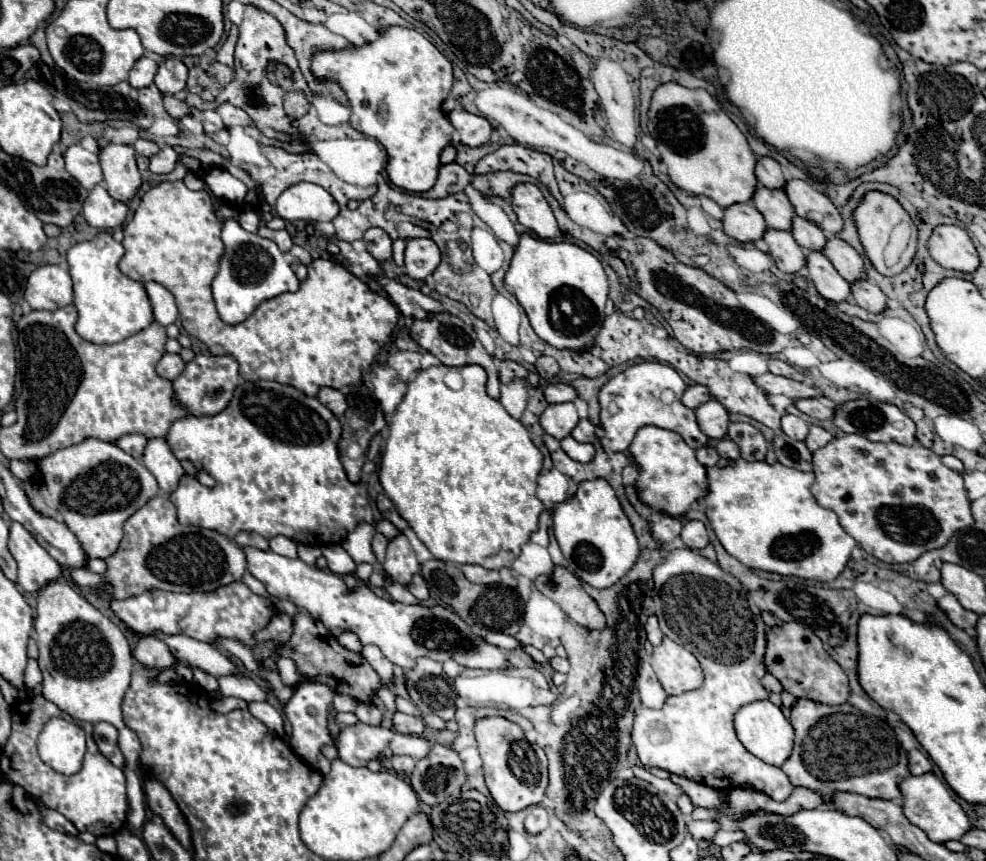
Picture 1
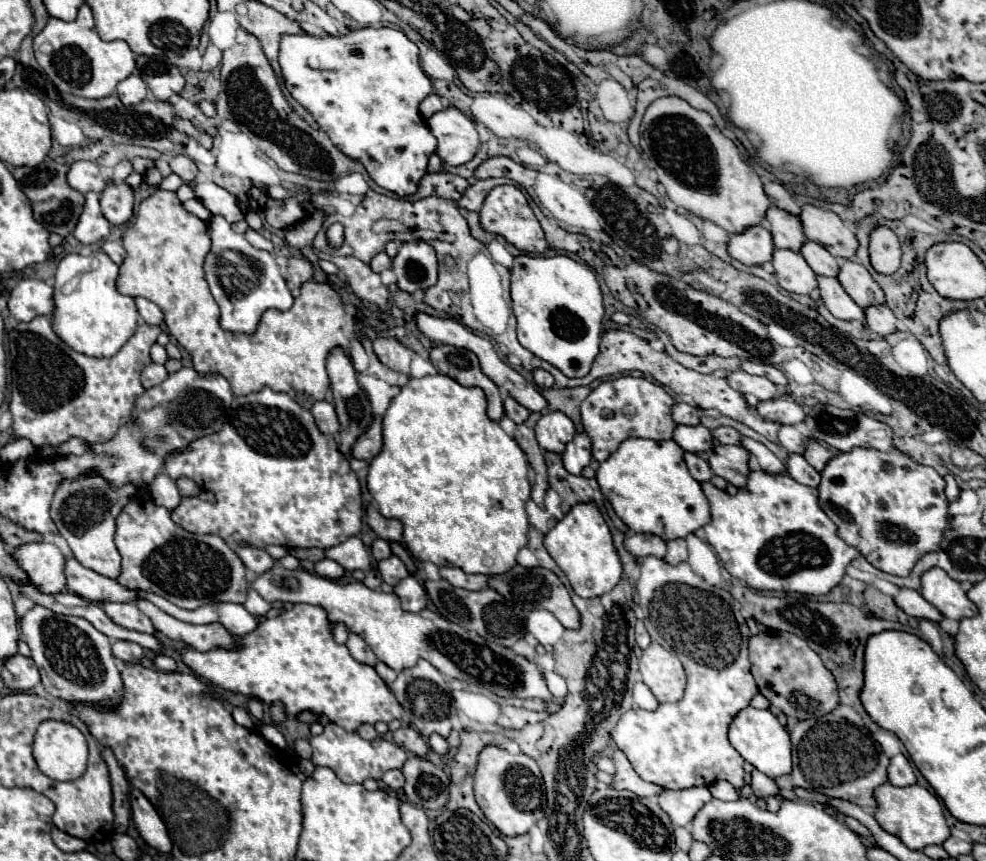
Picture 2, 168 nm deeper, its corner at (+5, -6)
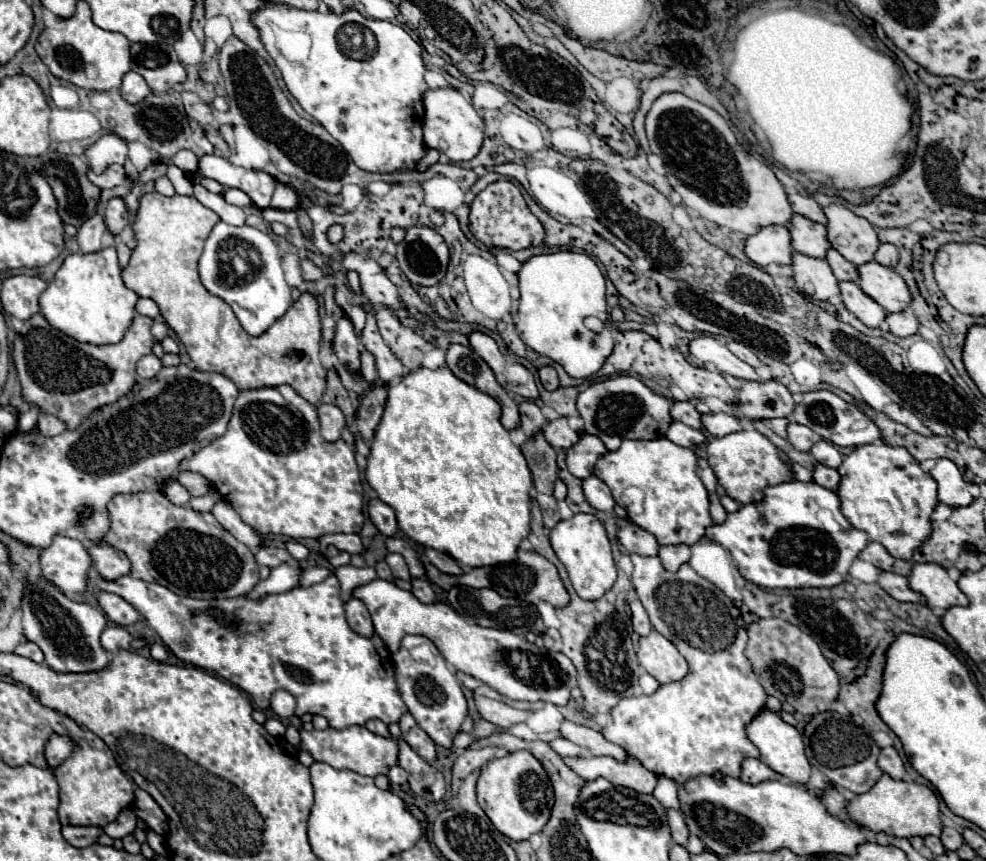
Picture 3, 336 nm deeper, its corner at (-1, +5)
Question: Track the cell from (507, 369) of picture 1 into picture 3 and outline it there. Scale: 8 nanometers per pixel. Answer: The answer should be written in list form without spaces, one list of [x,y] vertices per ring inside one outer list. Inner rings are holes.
[[[523,400],[519,404],[519,414],[521,414],[521,428],[525,430],[527,436],[533,436],[537,430],[543,428],[543,424],[547,422],[539,410],[539,406],[531,400]]]

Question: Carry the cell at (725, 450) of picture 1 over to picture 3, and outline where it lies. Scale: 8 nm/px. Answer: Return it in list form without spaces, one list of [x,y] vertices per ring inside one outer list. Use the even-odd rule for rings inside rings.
[[[745,428],[735,434],[713,438],[707,446],[707,460],[717,474],[719,484],[739,504],[747,504],[763,498],[763,488],[785,480],[791,480],[791,468],[785,464],[783,452],[779,452],[763,434],[755,428]]]

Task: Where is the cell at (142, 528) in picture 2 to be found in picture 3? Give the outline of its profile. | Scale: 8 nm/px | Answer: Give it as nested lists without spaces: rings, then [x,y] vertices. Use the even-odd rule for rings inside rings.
[[[139,492],[115,496],[109,502],[109,514],[111,528],[103,540],[127,554],[133,578],[157,582],[179,596],[205,600],[245,596],[259,582],[253,552],[233,538],[211,512],[175,506],[161,492]]]

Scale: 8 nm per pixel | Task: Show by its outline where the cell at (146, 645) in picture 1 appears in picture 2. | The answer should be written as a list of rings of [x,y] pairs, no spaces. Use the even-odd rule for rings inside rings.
[[[115,641],[111,649],[113,649],[113,657],[117,657],[123,663],[137,663],[137,661],[143,661],[145,657],[143,647],[131,641]]]

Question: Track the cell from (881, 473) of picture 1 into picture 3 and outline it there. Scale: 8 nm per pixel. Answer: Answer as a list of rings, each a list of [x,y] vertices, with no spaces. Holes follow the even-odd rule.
[[[885,442],[865,444],[843,458],[839,482],[839,502],[843,516],[857,528],[867,532],[871,542],[881,544],[893,558],[909,560],[913,552],[931,536],[931,516],[939,506],[937,482],[921,468],[907,448],[889,446]]]

